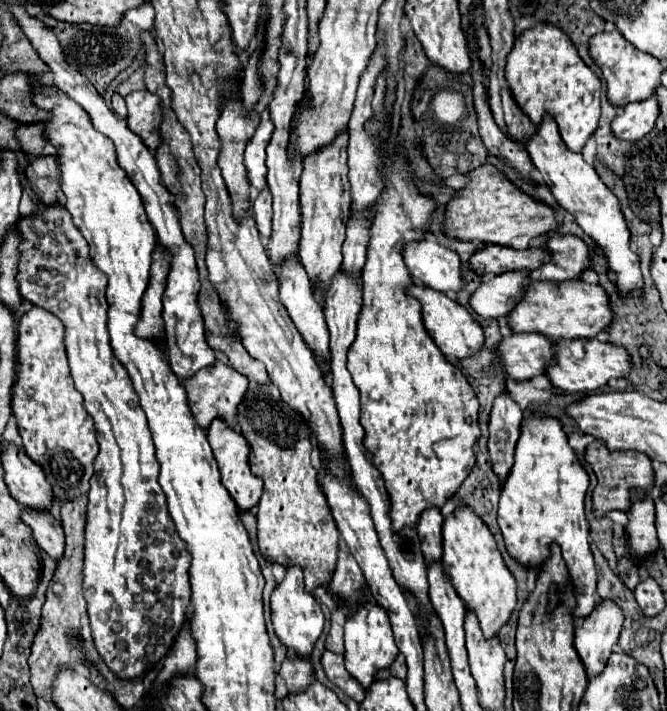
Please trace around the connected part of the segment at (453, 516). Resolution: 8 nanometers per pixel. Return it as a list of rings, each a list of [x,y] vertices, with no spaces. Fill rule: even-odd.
[[[459,506],[445,518],[443,524],[443,566],[451,576],[451,582],[465,602],[465,606],[473,608],[481,630],[487,638],[495,636],[503,624],[511,618],[511,612],[517,604],[517,580],[507,568],[497,542],[485,522],[465,506]]]

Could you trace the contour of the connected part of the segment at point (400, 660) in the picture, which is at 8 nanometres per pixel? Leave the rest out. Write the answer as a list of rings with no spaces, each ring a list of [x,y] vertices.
[[[397,654],[395,662],[393,662],[389,668],[383,668],[381,672],[377,672],[377,678],[391,678],[391,676],[397,676],[397,678],[405,680],[405,674],[407,674],[405,656],[403,656],[403,654]]]

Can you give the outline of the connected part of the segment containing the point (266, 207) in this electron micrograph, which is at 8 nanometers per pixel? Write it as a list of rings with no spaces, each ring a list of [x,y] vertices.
[[[265,188],[257,200],[253,202],[253,214],[255,214],[255,222],[263,240],[263,246],[267,250],[267,244],[271,240],[271,218],[273,218],[273,210],[271,210],[271,192],[269,188]]]

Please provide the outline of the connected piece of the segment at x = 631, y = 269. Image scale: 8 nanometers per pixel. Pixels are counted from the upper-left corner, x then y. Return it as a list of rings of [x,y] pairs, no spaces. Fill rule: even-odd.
[[[545,114],[541,124],[535,128],[533,140],[529,140],[529,144],[525,144],[525,148],[527,148],[533,164],[539,168],[543,182],[555,194],[557,202],[565,210],[569,210],[577,218],[577,224],[583,228],[583,232],[589,234],[597,242],[597,246],[603,248],[603,254],[609,260],[609,268],[617,276],[615,282],[621,288],[619,292],[627,294],[633,288],[641,288],[643,280],[641,280],[641,270],[639,270],[639,258],[631,250],[629,228],[627,228],[625,218],[619,210],[617,196],[603,184],[603,180],[595,172],[595,168],[591,164],[587,164],[581,154],[565,148],[553,116]]]

